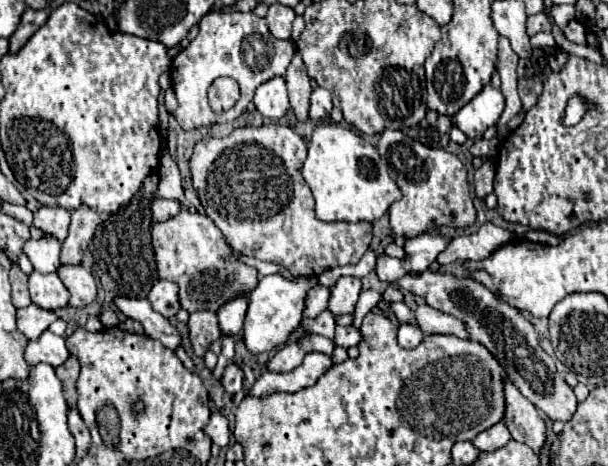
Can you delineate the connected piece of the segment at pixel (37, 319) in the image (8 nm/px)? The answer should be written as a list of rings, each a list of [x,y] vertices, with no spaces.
[[[30,304],[28,308],[18,310],[18,330],[28,338],[38,338],[52,322],[56,322],[58,316],[52,310],[44,310],[36,304]]]

